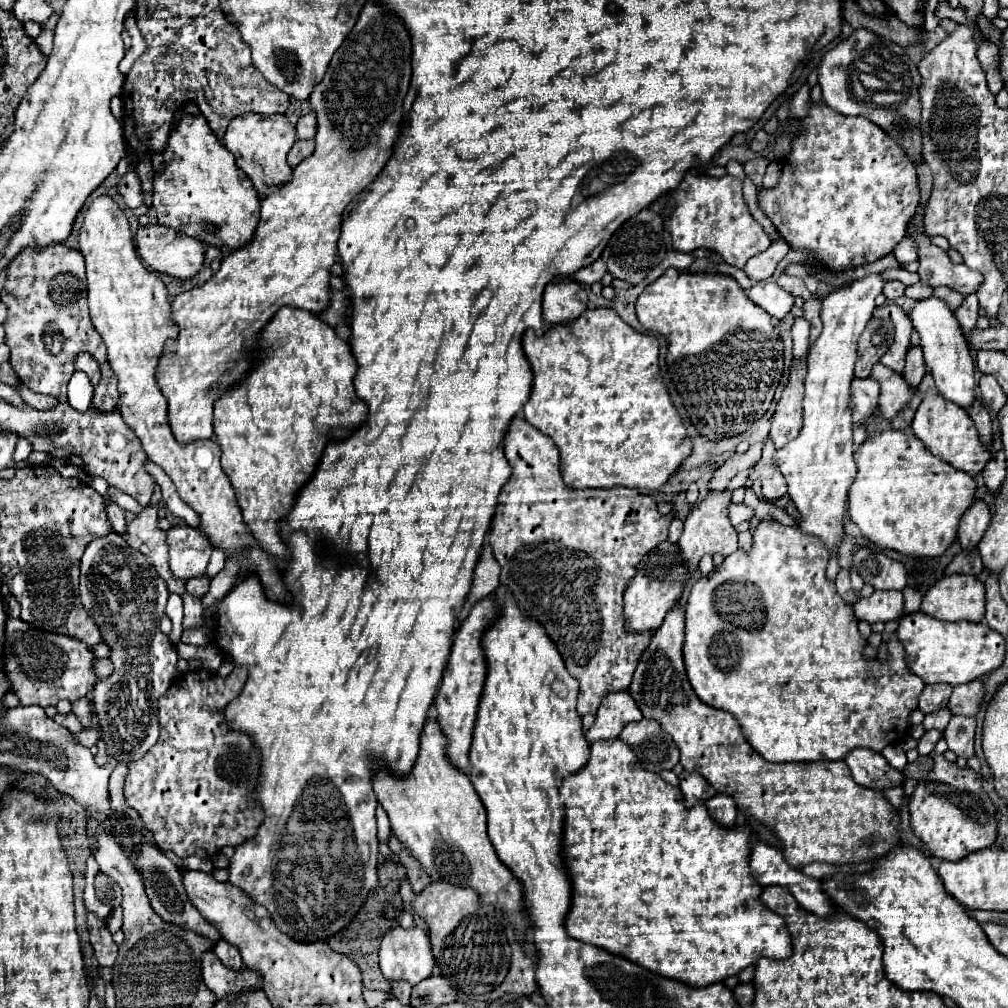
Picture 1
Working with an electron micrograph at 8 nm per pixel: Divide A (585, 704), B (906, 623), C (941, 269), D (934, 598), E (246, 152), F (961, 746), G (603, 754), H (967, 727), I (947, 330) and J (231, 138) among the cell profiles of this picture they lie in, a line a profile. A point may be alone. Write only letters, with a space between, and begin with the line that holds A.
A
B
C
D
E J
F H
G
I

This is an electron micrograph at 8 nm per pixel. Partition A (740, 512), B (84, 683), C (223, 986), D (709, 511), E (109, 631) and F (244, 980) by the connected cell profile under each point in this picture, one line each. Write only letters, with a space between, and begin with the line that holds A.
A
B
C F
D
E

